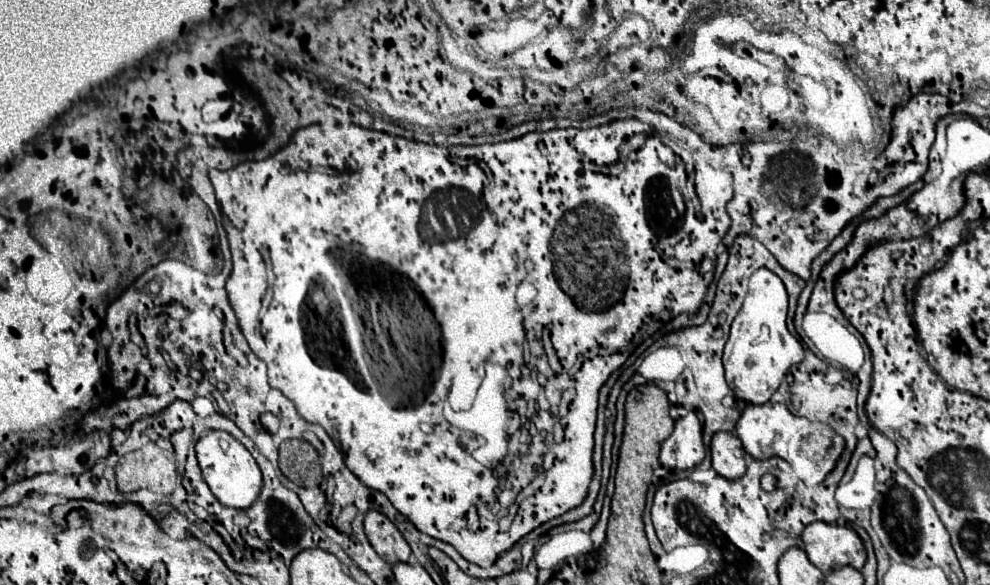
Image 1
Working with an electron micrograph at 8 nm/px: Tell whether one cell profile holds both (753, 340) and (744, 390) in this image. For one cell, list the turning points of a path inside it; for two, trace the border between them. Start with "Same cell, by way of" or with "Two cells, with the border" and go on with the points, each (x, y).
Same cell, by way of (743, 342), (743, 371)

